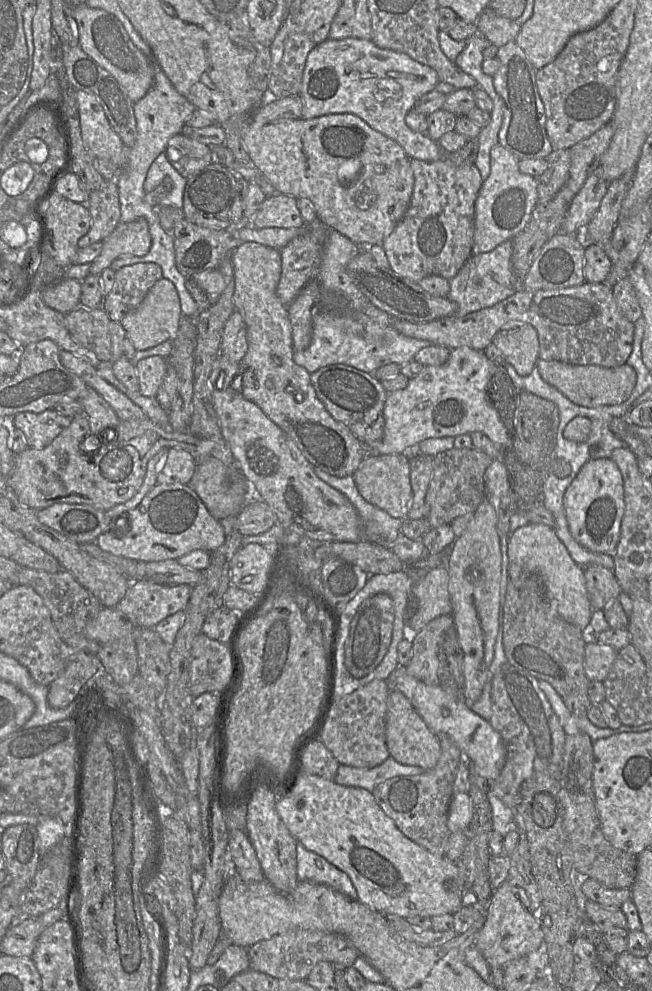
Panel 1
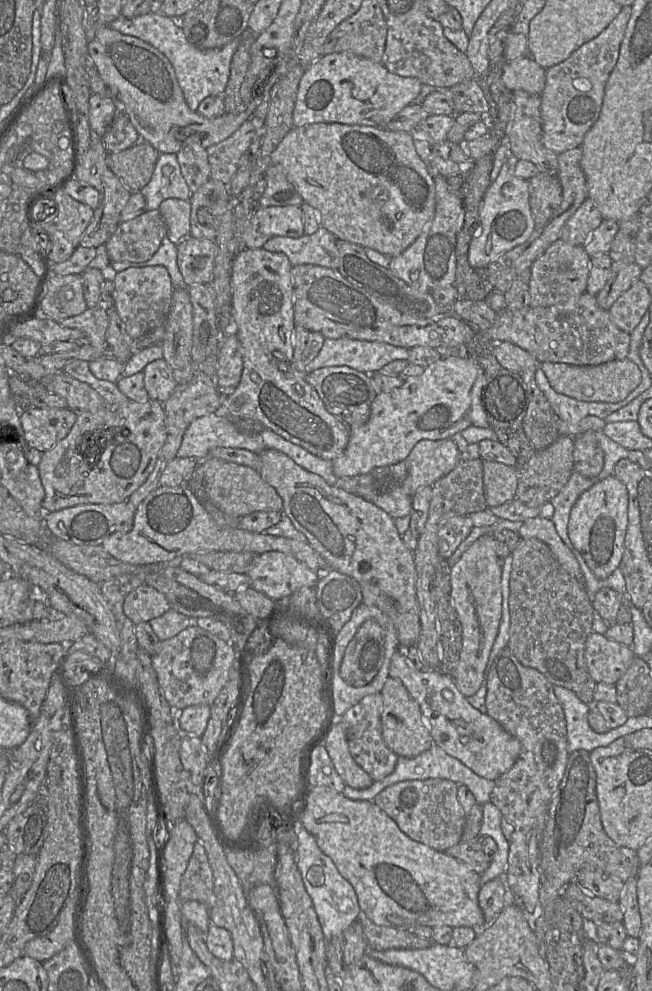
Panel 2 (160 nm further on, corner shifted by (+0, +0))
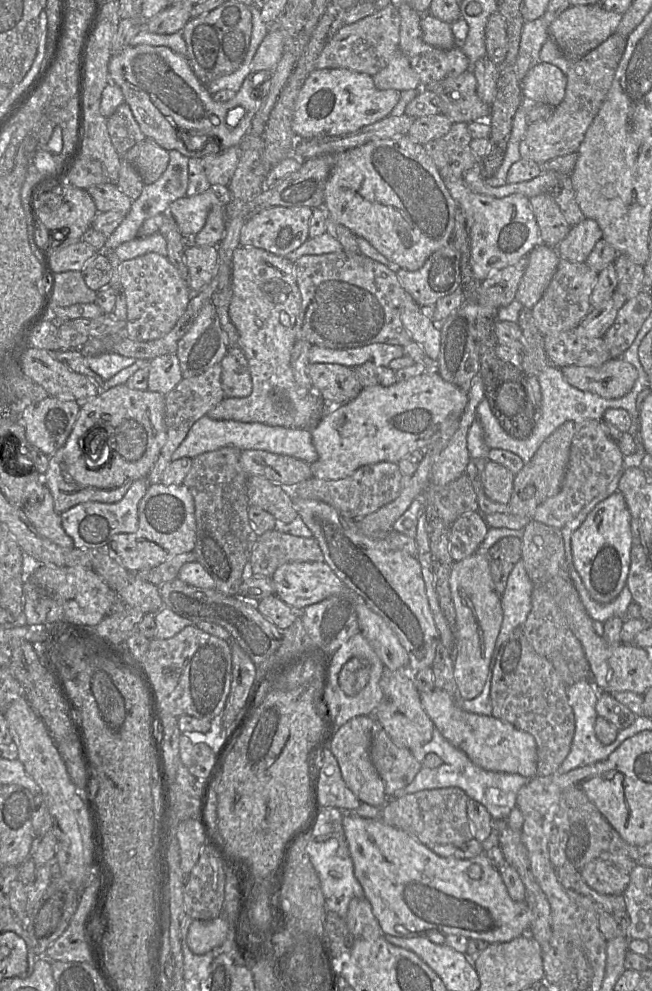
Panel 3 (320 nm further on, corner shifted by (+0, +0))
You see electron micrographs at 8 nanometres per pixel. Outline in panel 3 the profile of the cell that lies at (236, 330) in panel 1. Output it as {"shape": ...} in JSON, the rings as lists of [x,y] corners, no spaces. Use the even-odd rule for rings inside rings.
{"shape":[[[228,349],[221,360],[221,386],[226,398],[244,398],[252,392],[252,379],[248,362],[242,350]]]}

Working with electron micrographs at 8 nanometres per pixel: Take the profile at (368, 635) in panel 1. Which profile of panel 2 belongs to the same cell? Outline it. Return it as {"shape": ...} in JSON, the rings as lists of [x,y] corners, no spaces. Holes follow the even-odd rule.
{"shape":[[[368,619],[345,649],[340,677],[350,686],[363,687],[377,675],[384,655],[384,631],[375,620]]]}

